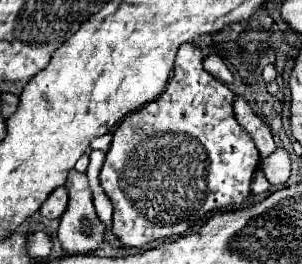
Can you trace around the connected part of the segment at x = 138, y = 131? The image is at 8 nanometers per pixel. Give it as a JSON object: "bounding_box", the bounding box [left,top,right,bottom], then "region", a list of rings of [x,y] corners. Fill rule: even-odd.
{"bounding_box":[101,44,261,248],"region":[[[183,44],[165,92],[115,126],[113,142],[101,168],[101,186],[113,202],[113,232],[125,248],[141,248],[153,240],[181,236],[211,212],[245,202],[261,156],[247,130],[235,120],[233,104],[235,92],[203,68],[203,50]]]}

